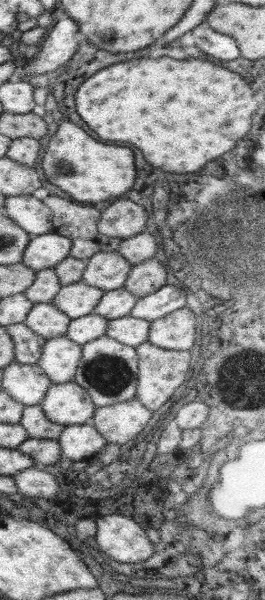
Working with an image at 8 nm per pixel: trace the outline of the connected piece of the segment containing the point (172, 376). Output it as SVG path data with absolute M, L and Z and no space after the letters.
M142 342L135 349L139 356L135 396L148 410L154 412L186 380L190 366L184 362L184 354L188 352L162 349L150 342Z

